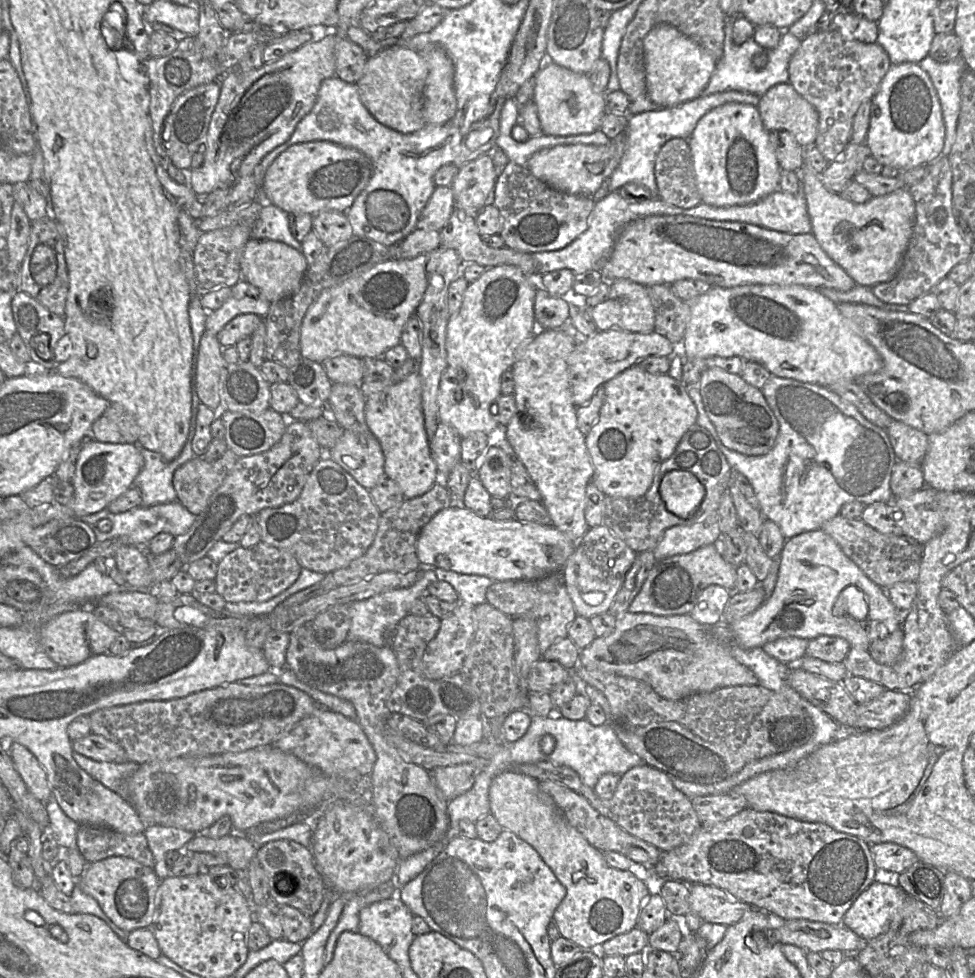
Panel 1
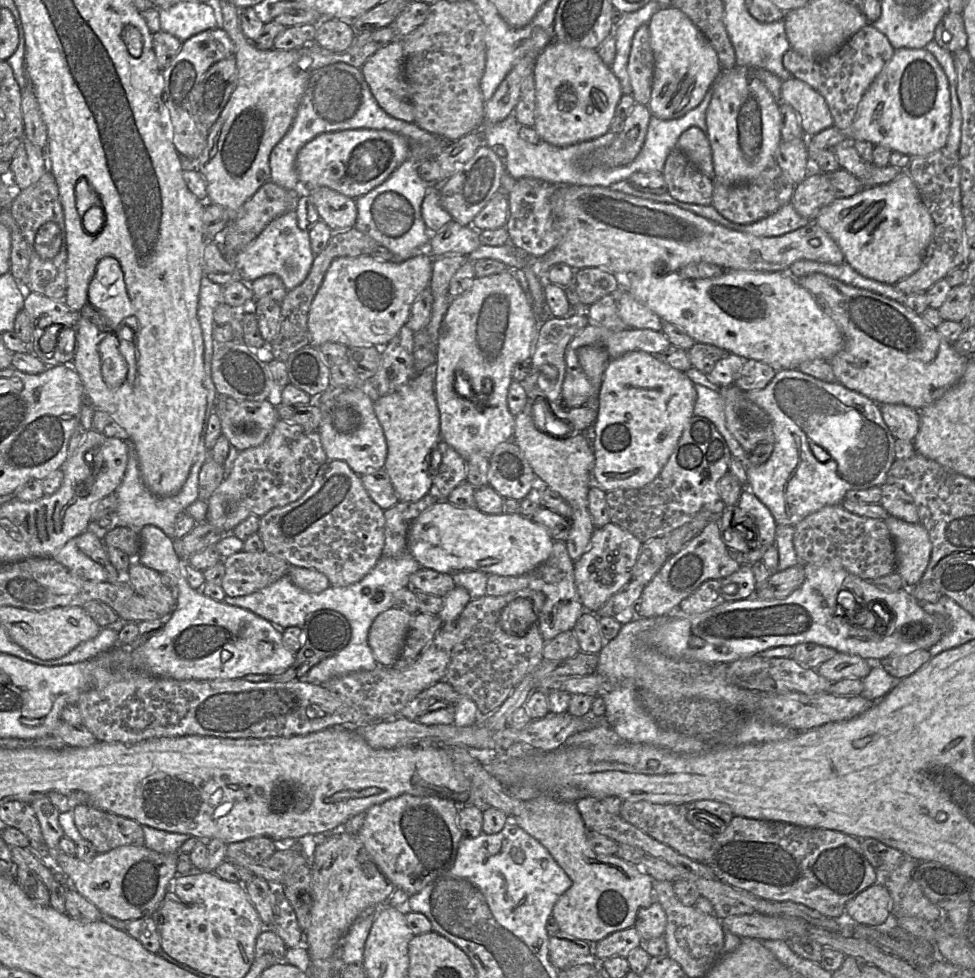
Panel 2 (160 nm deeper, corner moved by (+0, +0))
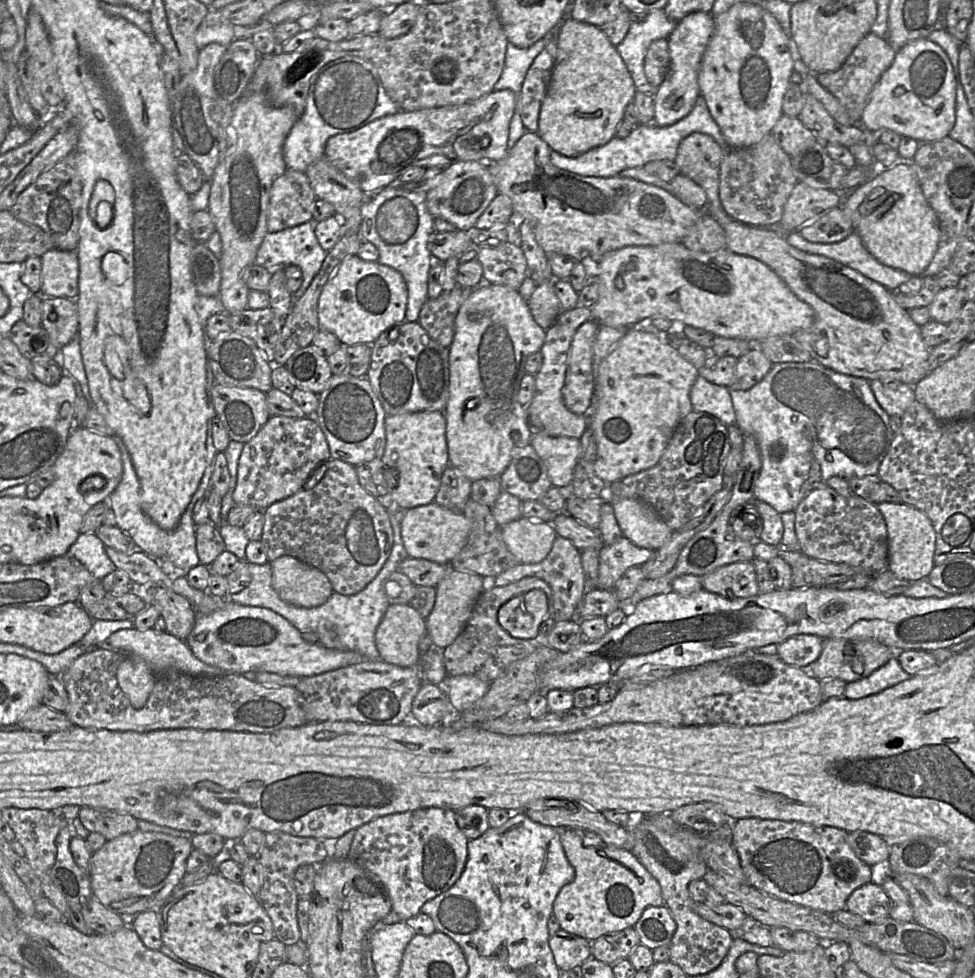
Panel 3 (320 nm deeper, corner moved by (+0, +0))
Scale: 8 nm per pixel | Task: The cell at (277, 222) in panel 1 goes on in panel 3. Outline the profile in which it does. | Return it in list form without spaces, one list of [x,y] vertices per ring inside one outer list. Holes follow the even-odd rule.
[[[311,221],[279,232],[267,233],[257,250],[254,264],[265,267],[272,274],[276,268],[285,268],[288,265],[298,266],[302,271],[303,282],[292,294],[292,303],[294,303],[304,295],[319,272],[326,255],[327,251],[320,246],[316,238],[315,223]]]

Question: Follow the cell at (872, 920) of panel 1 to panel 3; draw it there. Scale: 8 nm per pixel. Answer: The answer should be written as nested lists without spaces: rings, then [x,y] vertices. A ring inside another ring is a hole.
[[[867,883],[848,897],[845,909],[867,923],[878,923],[889,917],[889,897],[881,885]]]

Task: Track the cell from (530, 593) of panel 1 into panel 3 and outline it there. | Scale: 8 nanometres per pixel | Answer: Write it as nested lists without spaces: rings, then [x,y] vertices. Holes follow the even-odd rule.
[[[557,536],[551,551],[544,560],[536,564],[518,564],[496,576],[493,579],[493,585],[503,587],[526,577],[542,579],[550,586],[553,593],[556,623],[573,618],[577,606],[587,591],[586,578],[581,562],[581,551],[570,540],[560,536]]]

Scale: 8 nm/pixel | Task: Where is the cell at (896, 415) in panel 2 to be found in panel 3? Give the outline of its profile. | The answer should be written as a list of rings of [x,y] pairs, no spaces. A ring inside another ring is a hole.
[[[898,381],[869,382],[877,402],[890,417],[901,417],[915,401],[914,386]]]

